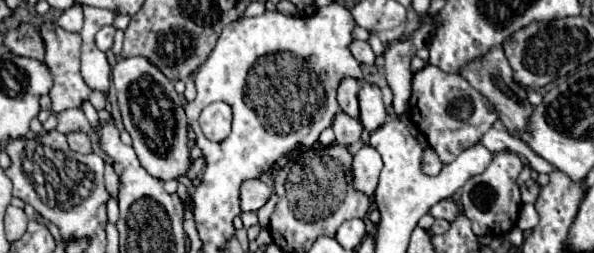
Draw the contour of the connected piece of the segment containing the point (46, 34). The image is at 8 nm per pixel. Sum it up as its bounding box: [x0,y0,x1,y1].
[41,22,91,114]

